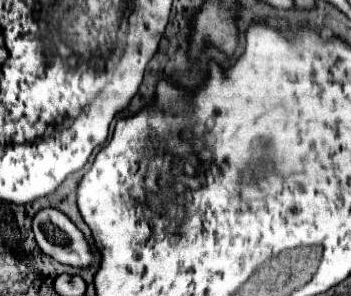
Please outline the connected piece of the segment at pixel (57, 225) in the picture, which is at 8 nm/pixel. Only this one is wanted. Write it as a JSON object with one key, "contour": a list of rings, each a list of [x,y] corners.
{"contour":[[[45,208],[33,218],[33,232],[39,248],[61,264],[89,268],[93,254],[83,232],[57,208]]]}

